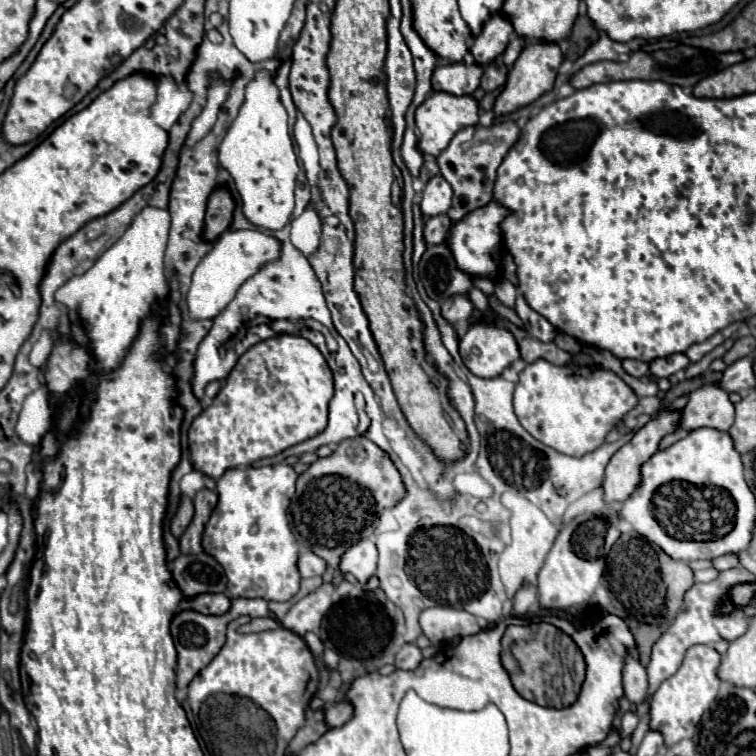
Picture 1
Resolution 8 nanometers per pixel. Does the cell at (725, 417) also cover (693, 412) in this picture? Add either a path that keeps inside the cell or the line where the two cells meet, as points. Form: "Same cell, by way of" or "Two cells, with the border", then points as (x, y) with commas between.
Same cell, by way of (712, 408)

